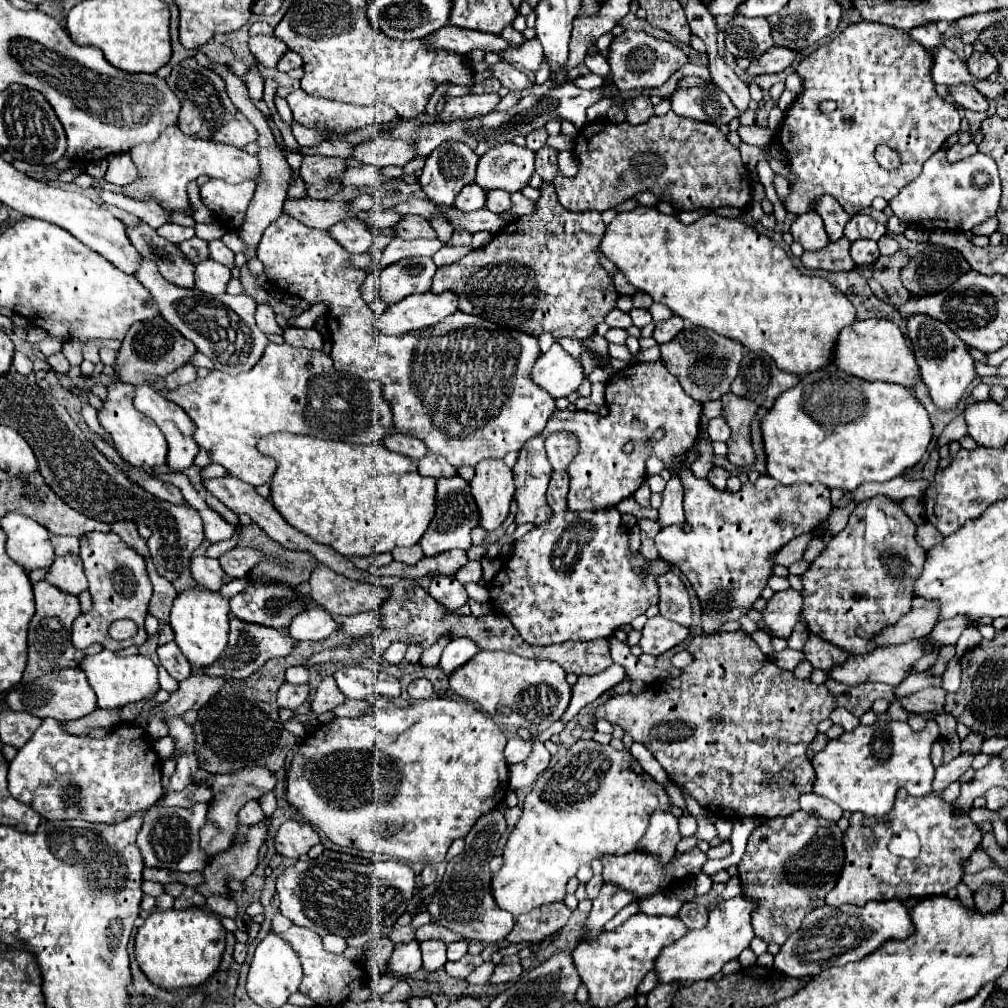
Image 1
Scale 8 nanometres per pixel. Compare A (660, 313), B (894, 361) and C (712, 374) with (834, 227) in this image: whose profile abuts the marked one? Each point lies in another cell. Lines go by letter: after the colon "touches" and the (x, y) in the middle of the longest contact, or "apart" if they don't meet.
A: apart
B: apart
C: apart

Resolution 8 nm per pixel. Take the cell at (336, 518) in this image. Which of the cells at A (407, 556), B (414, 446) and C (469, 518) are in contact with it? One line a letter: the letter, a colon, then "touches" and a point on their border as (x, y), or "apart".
A: touches (404, 546)
B: touches (397, 452)
C: touches (433, 514)

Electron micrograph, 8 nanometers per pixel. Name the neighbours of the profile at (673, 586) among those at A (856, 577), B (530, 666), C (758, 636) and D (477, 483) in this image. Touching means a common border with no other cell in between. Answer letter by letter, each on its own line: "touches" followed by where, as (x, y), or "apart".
A: apart
B: apart
C: apart
D: apart

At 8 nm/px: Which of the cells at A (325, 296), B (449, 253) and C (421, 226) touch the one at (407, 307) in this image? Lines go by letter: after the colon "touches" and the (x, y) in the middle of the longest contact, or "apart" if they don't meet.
A: touches (413, 330)
B: apart
C: apart

